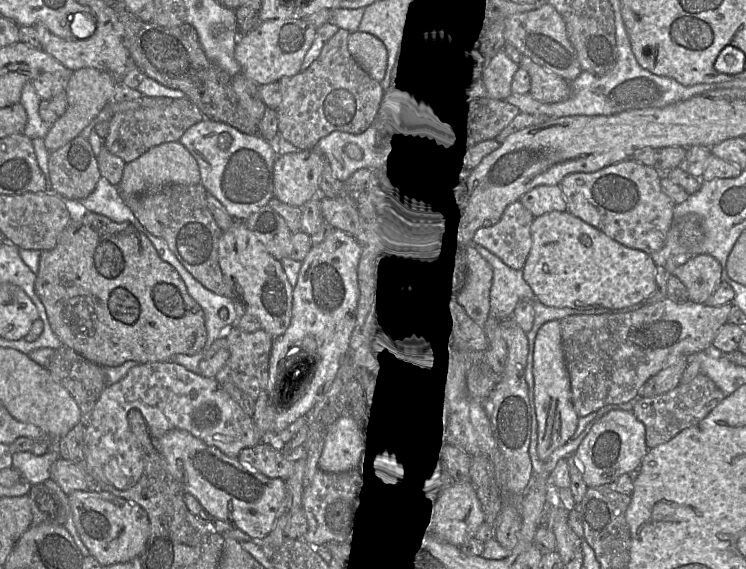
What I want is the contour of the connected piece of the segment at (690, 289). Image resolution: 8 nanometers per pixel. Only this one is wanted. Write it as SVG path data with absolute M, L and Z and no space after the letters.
M698 254L678 266L673 275L685 285L690 301L705 303L719 288L721 273L717 259L709 254Z

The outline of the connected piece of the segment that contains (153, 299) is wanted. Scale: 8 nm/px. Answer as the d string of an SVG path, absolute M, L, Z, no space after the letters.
M80 210L62 231L56 246L41 252L35 292L63 346L103 367L127 361L169 361L178 354L195 355L206 343L202 308L189 295L176 269L163 261L145 234L129 222L114 222L104 215Z

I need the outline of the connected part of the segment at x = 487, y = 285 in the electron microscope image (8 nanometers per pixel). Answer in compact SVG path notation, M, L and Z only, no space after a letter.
M475 243L468 247L470 280L459 291L460 297L479 325L484 325L490 312L490 291L493 283L493 268L477 249Z

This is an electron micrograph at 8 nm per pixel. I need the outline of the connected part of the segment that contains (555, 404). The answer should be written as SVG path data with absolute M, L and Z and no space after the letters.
M559 320L548 321L538 330L533 354L533 376L538 421L537 452L541 460L546 460L571 439L579 419L571 400L570 377L564 359Z

